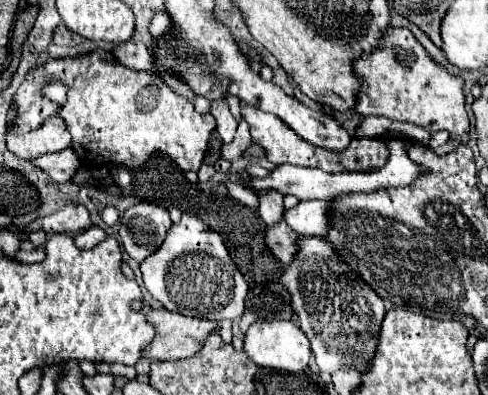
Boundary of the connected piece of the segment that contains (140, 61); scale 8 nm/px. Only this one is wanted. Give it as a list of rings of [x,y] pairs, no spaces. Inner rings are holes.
[[[122,43],[122,45],[114,47],[112,53],[122,65],[136,69],[136,71],[150,71],[154,67],[152,53],[142,43]]]

